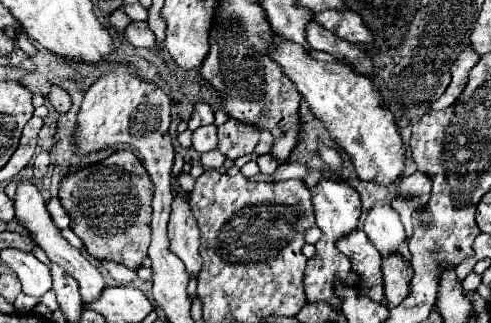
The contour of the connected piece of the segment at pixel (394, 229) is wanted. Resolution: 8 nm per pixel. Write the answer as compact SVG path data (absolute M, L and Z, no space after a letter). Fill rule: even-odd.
M382 202L374 204L372 210L368 212L368 218L364 222L364 232L380 254L396 254L406 242L406 232L400 222L400 216L392 212L390 204L382 204ZM376 210L388 210L388 214L382 212L378 216Z

